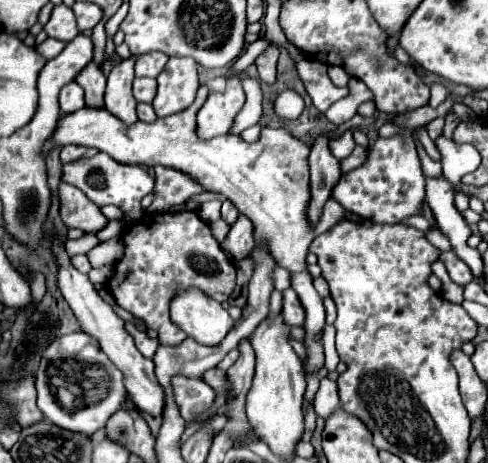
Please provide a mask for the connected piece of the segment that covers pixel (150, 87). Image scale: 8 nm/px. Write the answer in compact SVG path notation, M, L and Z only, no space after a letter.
M136 77L134 79L134 97L136 97L136 101L152 103L152 99L156 95L156 89L158 89L156 79L150 79L150 77Z

